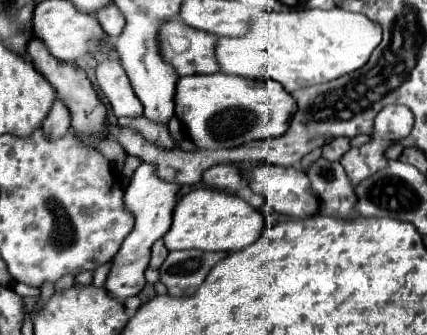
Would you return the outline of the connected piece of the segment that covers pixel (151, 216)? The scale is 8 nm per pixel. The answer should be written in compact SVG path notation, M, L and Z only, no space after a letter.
M142 163L134 175L132 181L128 185L128 189L124 191L124 207L126 211L130 211L134 215L134 229L132 233L124 239L120 251L114 255L112 263L114 267L110 269L110 275L104 283L104 289L116 297L116 299L126 299L126 297L134 297L142 291L144 287L144 271L148 267L150 261L150 247L154 241L158 241L160 237L164 237L164 233L170 229L172 225L172 207L176 203L176 191L180 187L168 181L162 181L154 175L154 167L148 163Z

